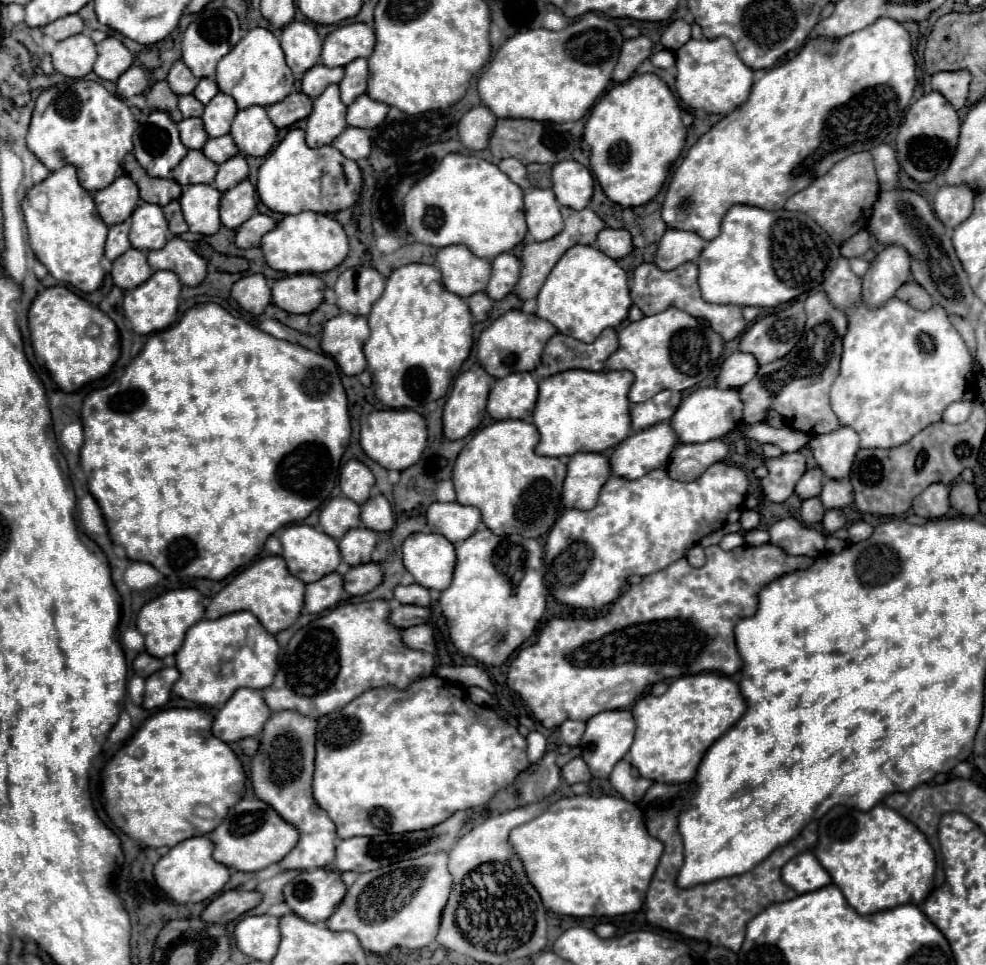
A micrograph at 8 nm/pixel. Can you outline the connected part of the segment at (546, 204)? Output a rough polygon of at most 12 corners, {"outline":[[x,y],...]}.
{"outline":[[551,189],[525,193],[525,217],[535,241],[553,239],[563,219]]}

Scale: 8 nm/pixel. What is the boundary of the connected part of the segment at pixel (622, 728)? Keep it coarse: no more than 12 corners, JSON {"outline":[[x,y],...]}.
{"outline":[[629,709],[587,721],[581,757],[607,779],[635,735]]}

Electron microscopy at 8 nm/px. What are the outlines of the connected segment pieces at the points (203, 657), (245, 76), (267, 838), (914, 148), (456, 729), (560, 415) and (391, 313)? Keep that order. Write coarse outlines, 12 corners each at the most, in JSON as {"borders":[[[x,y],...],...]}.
{"borders":[[[249,611],[201,619],[173,691],[221,707],[269,687],[277,639]],[[251,29],[221,61],[239,109],[283,101],[295,79],[279,39]],[[243,797],[211,833],[215,861],[237,871],[279,863],[299,829]],[[931,91],[895,139],[903,171],[935,179],[959,141],[957,111]],[[437,675],[317,723],[341,839],[435,827],[529,767]],[[631,371],[539,379],[535,451],[601,453],[631,433]],[[435,265],[387,277],[363,347],[377,399],[443,397],[471,311]]]}

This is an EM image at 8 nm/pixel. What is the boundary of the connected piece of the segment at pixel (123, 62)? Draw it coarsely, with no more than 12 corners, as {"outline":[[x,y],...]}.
{"outline":[[115,37],[97,43],[93,71],[117,81],[133,63],[129,49]]}

